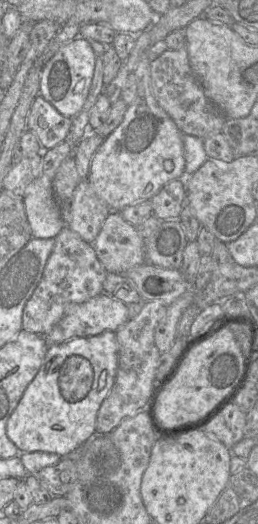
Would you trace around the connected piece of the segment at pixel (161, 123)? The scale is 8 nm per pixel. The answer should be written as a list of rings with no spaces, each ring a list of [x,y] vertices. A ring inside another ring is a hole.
[[[144,57],[134,75],[137,94],[128,105],[121,124],[104,140],[91,163],[87,177],[95,194],[112,211],[151,200],[160,189],[176,179],[184,179],[186,161],[182,135],[173,119],[158,105],[153,92],[150,73],[151,61]]]

